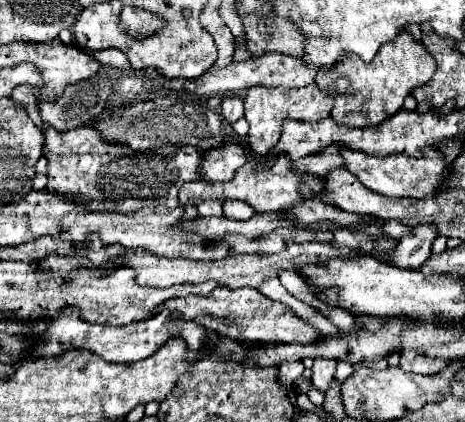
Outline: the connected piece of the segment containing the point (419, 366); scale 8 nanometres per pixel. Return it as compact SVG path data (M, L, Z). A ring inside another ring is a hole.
M401 355L399 367L403 371L411 371L411 373L421 373L421 375L433 375L439 373L443 367L447 367L445 359L435 359L429 355L415 355L413 359L409 359L407 355Z

